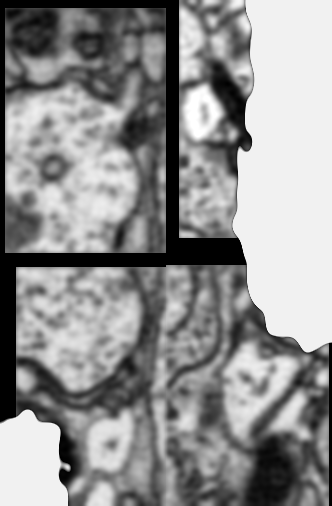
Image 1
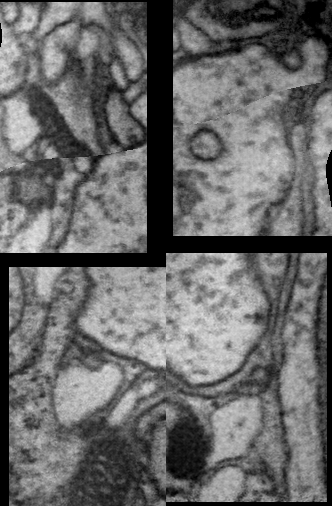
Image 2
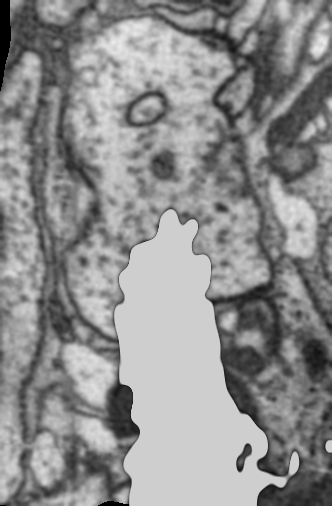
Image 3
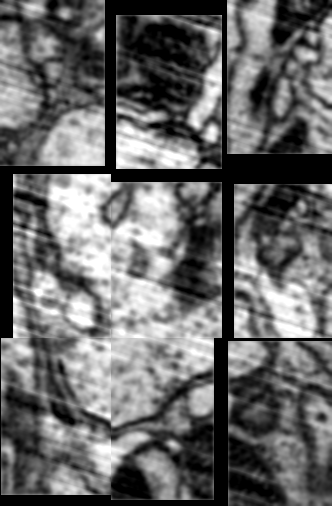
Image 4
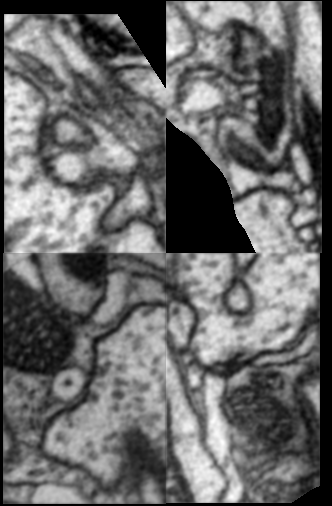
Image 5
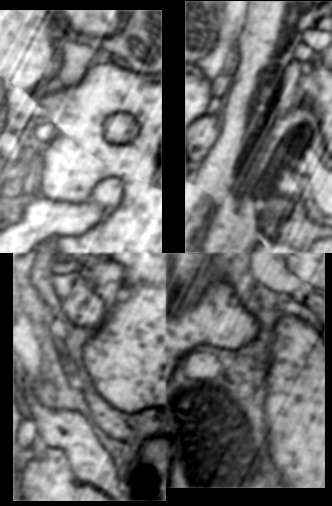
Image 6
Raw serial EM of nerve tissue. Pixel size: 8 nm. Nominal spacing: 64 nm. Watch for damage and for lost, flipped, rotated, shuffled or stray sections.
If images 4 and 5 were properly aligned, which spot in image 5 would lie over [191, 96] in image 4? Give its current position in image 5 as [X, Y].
[233, 401]

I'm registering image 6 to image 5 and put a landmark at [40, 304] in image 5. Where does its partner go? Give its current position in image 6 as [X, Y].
[186, 448]

